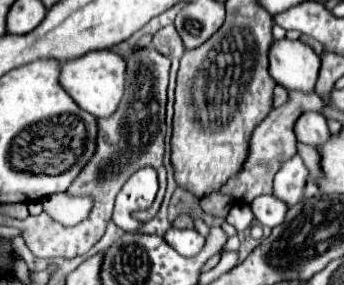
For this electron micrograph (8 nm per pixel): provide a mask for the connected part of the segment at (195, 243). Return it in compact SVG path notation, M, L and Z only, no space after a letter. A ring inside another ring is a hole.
M169 228L163 236L163 240L173 246L181 256L195 256L201 248L203 248L203 242L205 238L195 232L195 230L177 230L177 228Z

